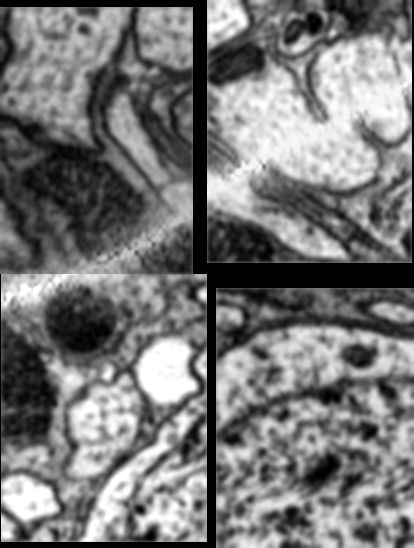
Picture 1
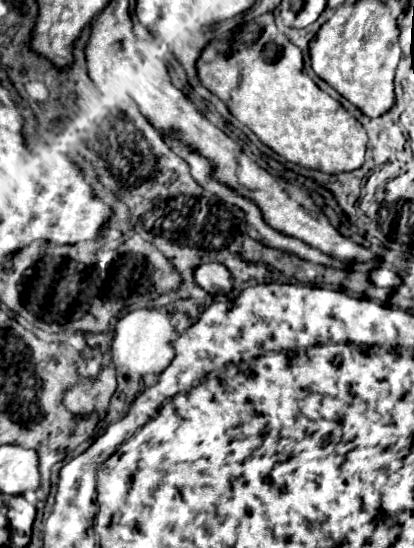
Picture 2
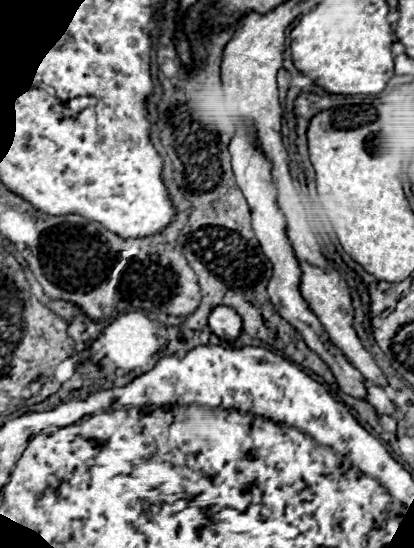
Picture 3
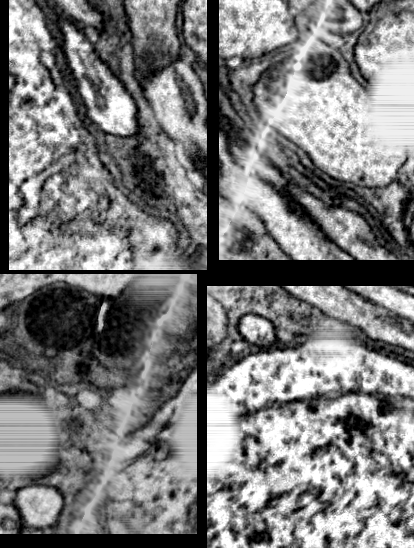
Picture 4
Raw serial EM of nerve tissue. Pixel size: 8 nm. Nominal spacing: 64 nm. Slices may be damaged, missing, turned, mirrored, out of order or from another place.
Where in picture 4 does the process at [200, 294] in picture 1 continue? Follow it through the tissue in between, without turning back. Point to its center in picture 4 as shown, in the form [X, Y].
[261, 333]

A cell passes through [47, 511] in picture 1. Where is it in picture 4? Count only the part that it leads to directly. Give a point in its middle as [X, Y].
[42, 506]

